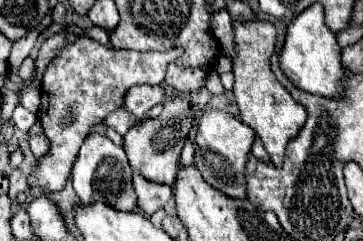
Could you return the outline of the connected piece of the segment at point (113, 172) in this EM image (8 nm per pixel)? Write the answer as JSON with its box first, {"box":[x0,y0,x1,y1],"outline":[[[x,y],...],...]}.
{"box":[71,133,135,211],"outline":[[[91,133],[73,165],[71,171],[71,181],[77,197],[81,203],[93,203],[93,201],[103,201],[119,211],[135,211],[135,193],[131,185],[131,167],[127,163],[127,155],[123,147],[117,147],[107,135],[97,135]]]}

